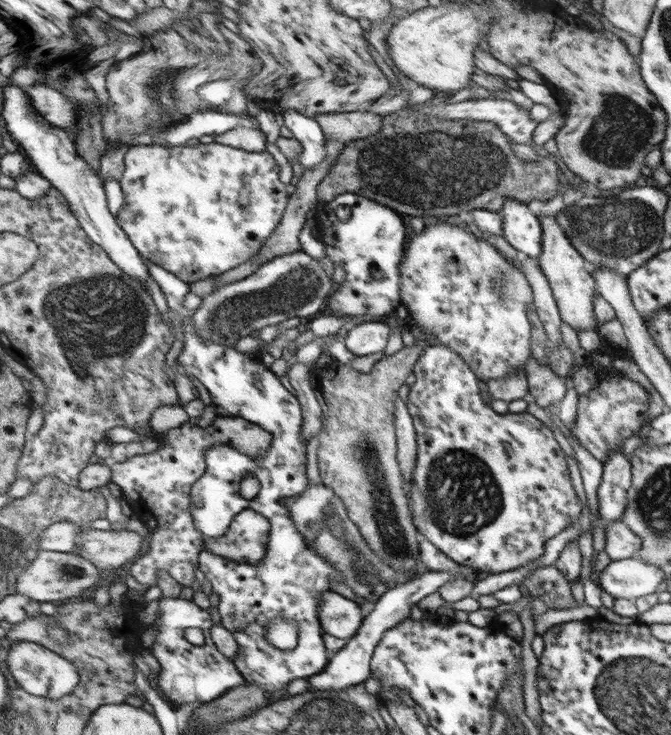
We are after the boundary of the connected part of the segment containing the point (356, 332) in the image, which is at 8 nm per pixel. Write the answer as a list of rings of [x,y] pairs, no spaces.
[[[364,321],[346,334],[346,348],[356,356],[368,356],[384,350],[390,336],[392,324],[381,321]]]

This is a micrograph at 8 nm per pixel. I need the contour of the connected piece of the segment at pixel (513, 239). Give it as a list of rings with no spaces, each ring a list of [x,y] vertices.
[[[506,200],[502,206],[502,235],[520,256],[539,258],[543,252],[540,220],[518,200]]]

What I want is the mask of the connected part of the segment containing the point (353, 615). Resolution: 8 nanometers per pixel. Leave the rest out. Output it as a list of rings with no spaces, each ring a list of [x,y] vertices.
[[[327,591],[320,604],[320,625],[328,634],[347,640],[360,628],[365,617],[362,612],[356,601]]]

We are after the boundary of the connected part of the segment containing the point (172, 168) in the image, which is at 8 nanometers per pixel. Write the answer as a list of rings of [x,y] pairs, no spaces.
[[[159,143],[150,145],[135,145],[131,146],[126,152],[126,174],[120,180],[122,190],[124,190],[124,208],[118,217],[119,223],[123,225],[124,230],[129,234],[136,248],[140,249],[142,256],[145,259],[152,259],[158,265],[162,265],[168,272],[173,272],[180,280],[186,281],[189,284],[197,280],[204,280],[208,276],[218,276],[223,272],[231,271],[232,268],[248,262],[248,259],[255,258],[262,250],[264,243],[270,238],[272,232],[277,227],[282,219],[282,214],[285,214],[284,208],[288,204],[288,192],[284,188],[284,184],[280,182],[280,166],[278,162],[272,158],[272,154],[267,151],[248,152],[242,148],[232,148],[223,144],[198,143],[196,146],[176,146],[165,147]]]

